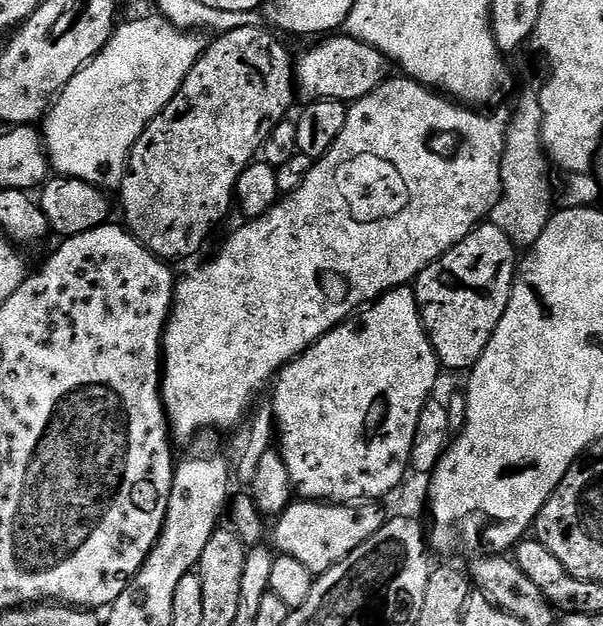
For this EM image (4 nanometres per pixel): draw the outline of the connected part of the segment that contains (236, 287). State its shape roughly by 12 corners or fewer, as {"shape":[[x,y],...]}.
{"shape":[[351,101],[306,182],[176,281],[173,441],[491,213],[509,113]]}

